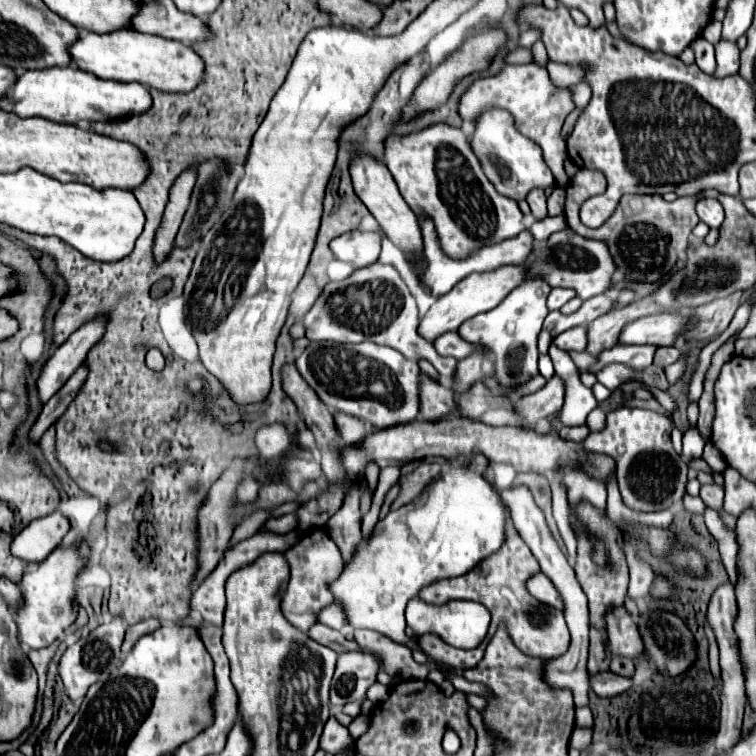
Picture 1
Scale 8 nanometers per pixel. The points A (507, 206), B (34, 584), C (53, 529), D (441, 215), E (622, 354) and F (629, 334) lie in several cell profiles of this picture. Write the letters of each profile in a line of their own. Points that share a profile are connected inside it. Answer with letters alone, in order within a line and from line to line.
A D
B
C
E
F

